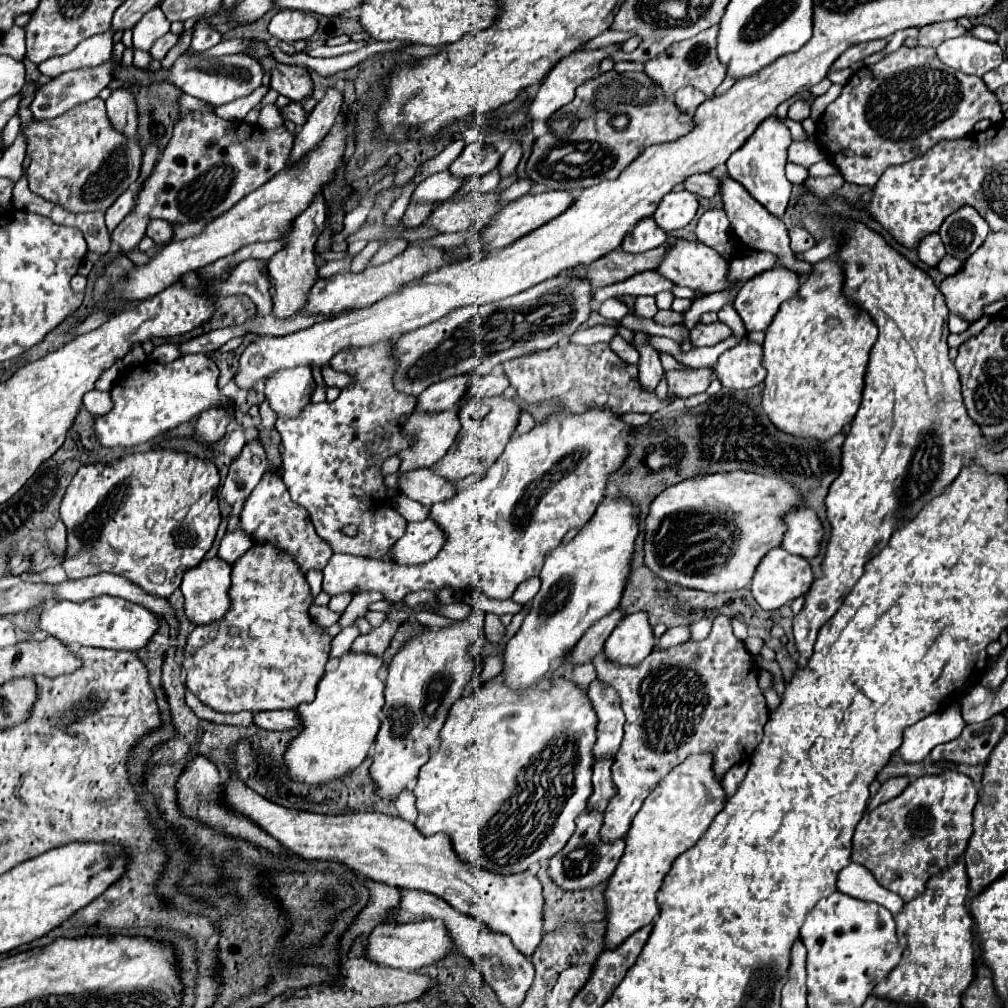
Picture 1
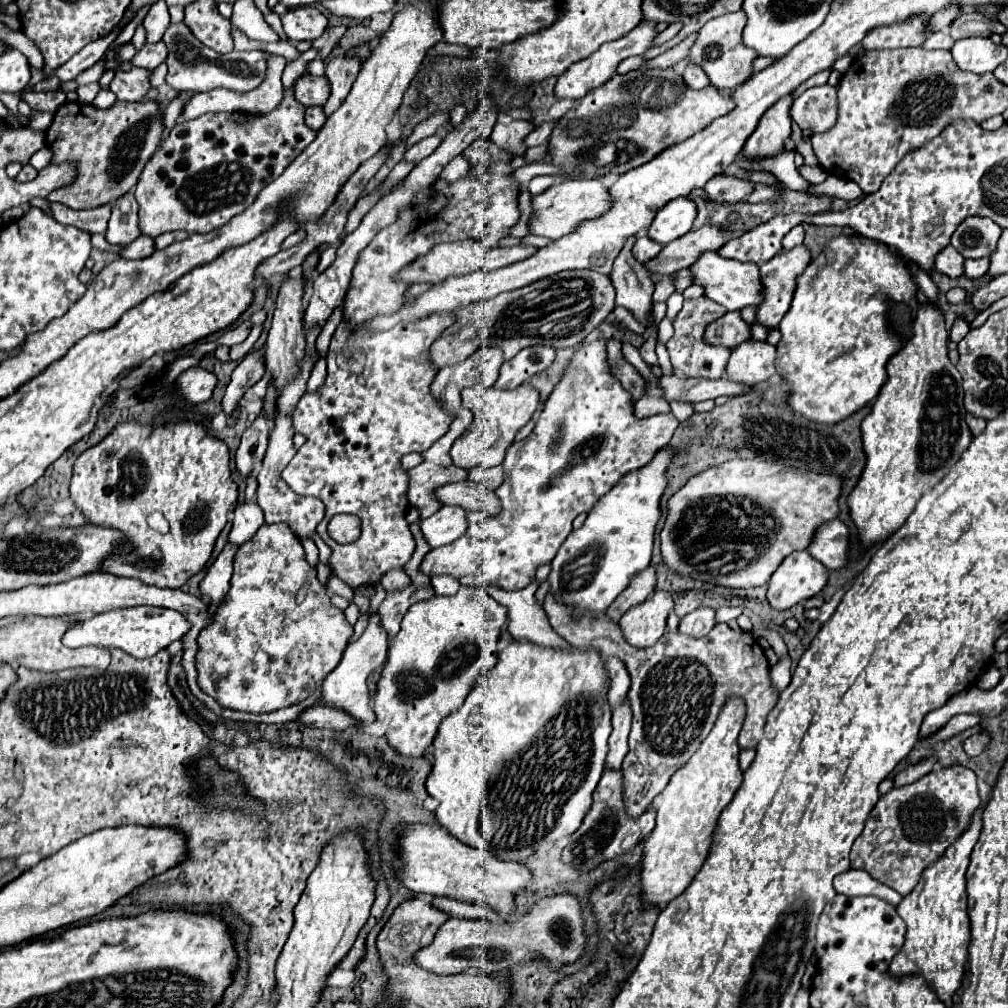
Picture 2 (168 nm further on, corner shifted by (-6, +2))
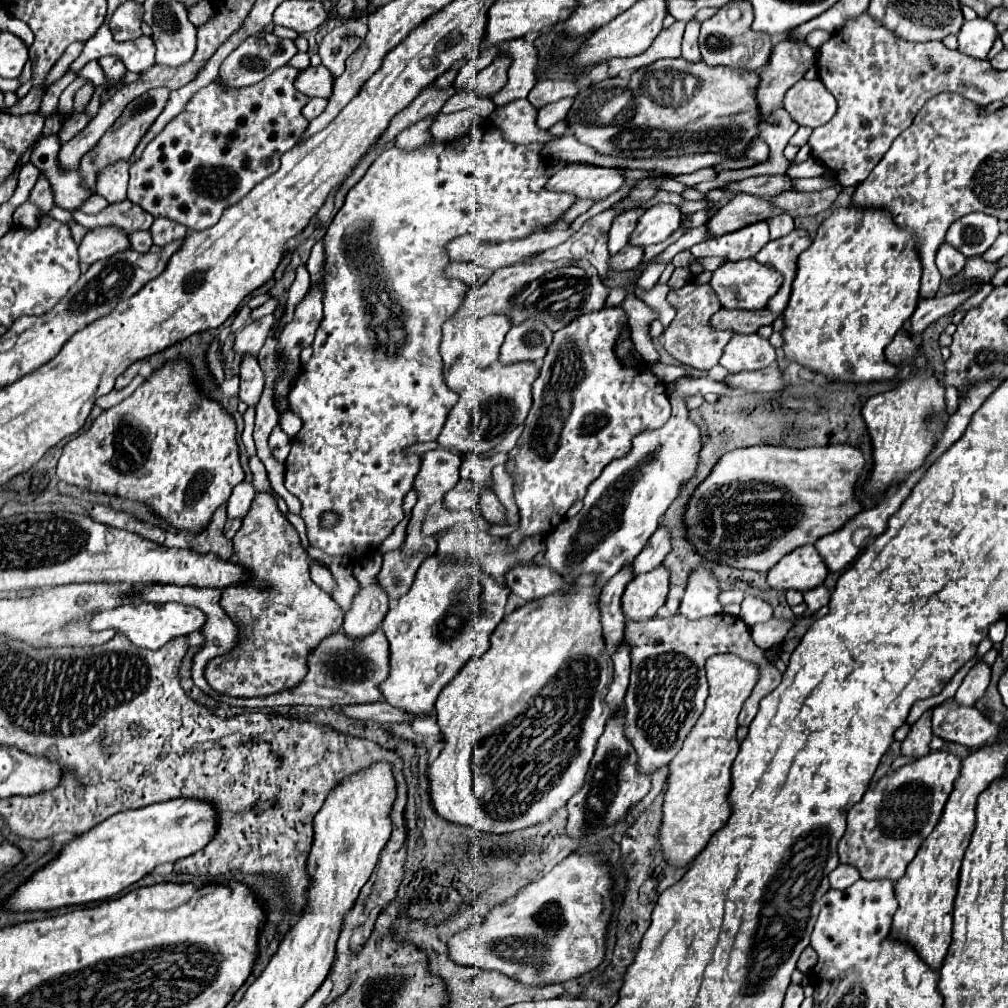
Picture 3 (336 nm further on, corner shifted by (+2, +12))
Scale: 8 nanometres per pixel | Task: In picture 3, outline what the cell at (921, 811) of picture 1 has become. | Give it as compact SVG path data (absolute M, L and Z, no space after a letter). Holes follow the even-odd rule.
M943 750L931 752L929 756L913 760L883 776L847 814L847 830L839 840L841 864L855 866L865 880L887 878L897 882L905 874L907 864L915 858L923 840L937 826L959 776L961 760Z

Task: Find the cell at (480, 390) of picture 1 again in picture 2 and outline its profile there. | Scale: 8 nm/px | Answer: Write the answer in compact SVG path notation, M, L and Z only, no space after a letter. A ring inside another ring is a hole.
M527 346L519 354L515 354L511 360L503 362L501 374L497 380L497 388L517 388L523 382L531 380L535 374L547 370L555 358L555 350L549 346Z

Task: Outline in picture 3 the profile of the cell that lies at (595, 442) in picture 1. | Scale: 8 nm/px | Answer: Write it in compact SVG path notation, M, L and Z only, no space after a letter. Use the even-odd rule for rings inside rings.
M621 306L603 308L573 320L555 334L553 344L547 350L539 378L533 382L533 406L525 420L525 430L519 438L517 448L513 448L505 462L507 474L513 478L515 504L519 508L521 520L513 534L505 536L503 542L509 548L517 548L529 536L547 536L561 524L565 512L577 502L583 500L587 486L601 474L601 470L615 458L623 458L631 452L631 440L649 430L661 428L671 416L671 404L665 394L665 384L651 374L647 364L641 364L641 372L635 366L627 366L617 360L613 346L627 324L627 316Z

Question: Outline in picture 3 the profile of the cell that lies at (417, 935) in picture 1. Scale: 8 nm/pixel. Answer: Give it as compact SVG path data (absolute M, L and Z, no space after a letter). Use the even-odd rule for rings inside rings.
M569 854L551 872L525 886L517 896L491 908L483 922L453 934L447 942L449 960L455 964L469 964L483 970L497 970L521 980L523 984L553 984L577 978L599 966L605 954L605 932L611 916L611 878L609 870L599 864L595 856Z

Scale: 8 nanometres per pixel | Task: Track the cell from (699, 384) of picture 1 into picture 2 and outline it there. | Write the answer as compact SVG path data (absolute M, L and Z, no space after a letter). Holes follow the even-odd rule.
M701 296L697 300L685 300L681 312L673 318L673 326L675 326L675 334L673 338L667 342L667 352L671 358L671 364L675 368L675 372L681 372L685 376L697 376L697 378L723 378L725 376L725 366L727 360L731 356L731 348L727 346L711 346L707 342L703 342L703 332L705 328L721 318L725 314L725 306Z

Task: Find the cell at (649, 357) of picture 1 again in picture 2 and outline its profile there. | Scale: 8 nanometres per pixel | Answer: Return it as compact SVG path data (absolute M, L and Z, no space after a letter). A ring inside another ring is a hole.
M629 236L625 240L625 244L613 264L611 282L617 290L617 304L631 310L633 316L645 326L647 314L649 314L649 308L653 302L651 296L653 296L655 284L653 284L647 268L643 264L639 264L631 254L635 240L637 240L637 236Z

